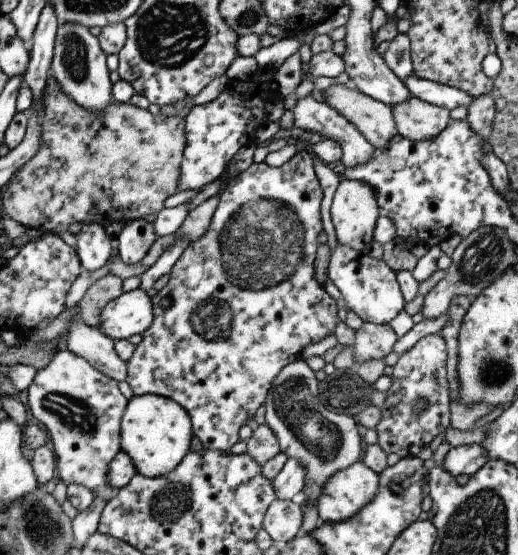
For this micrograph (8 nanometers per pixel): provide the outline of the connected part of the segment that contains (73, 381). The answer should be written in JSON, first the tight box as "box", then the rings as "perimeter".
{"box":[26,347,128,502],"perimeter":[[[61,347],[44,368],[37,370],[26,392],[31,420],[42,425],[55,444],[59,478],[67,486],[73,482],[86,485],[107,502],[115,497],[119,490],[109,485],[109,462],[120,451],[121,420],[128,402],[118,389],[118,381]]]}

